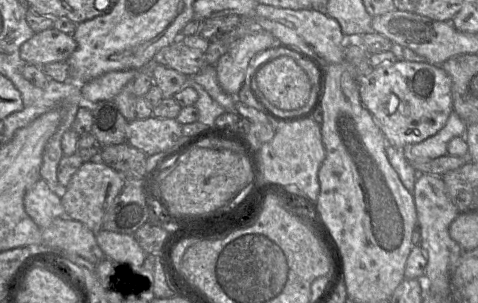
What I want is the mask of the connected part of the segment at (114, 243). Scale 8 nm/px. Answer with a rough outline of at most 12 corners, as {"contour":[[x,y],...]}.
{"contour":[[101,229],[96,241],[105,258],[128,269],[138,286],[147,279],[147,253],[133,234]]}

